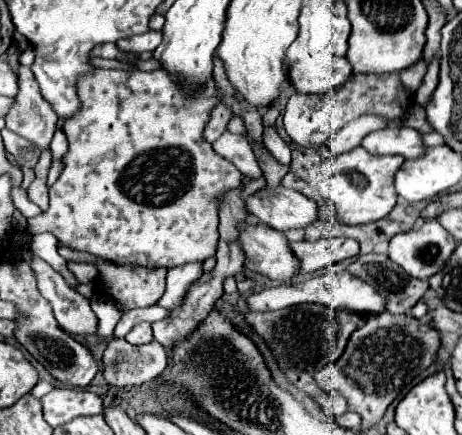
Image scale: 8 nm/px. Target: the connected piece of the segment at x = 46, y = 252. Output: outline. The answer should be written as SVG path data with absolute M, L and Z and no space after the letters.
M50 232L36 234L34 240L32 240L32 250L34 250L44 262L48 262L56 272L60 272L62 278L66 280L66 284L68 284L72 290L76 290L78 280L76 280L76 276L70 272L68 262L58 254L58 240L56 240Z

